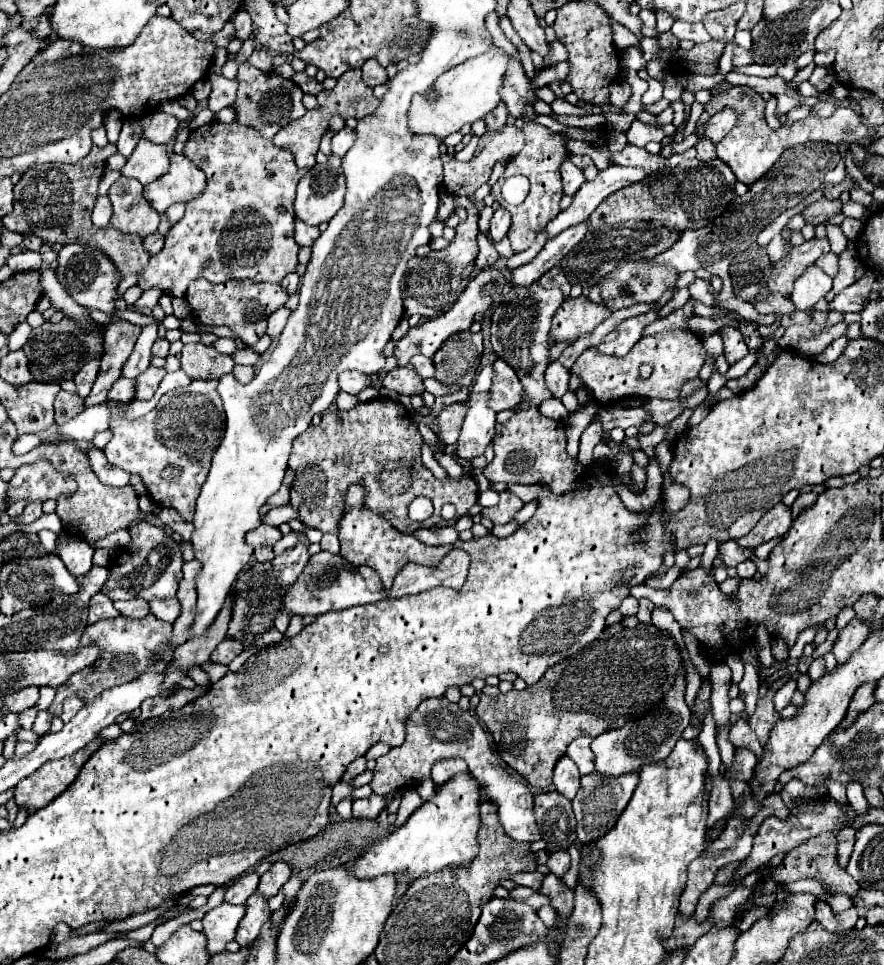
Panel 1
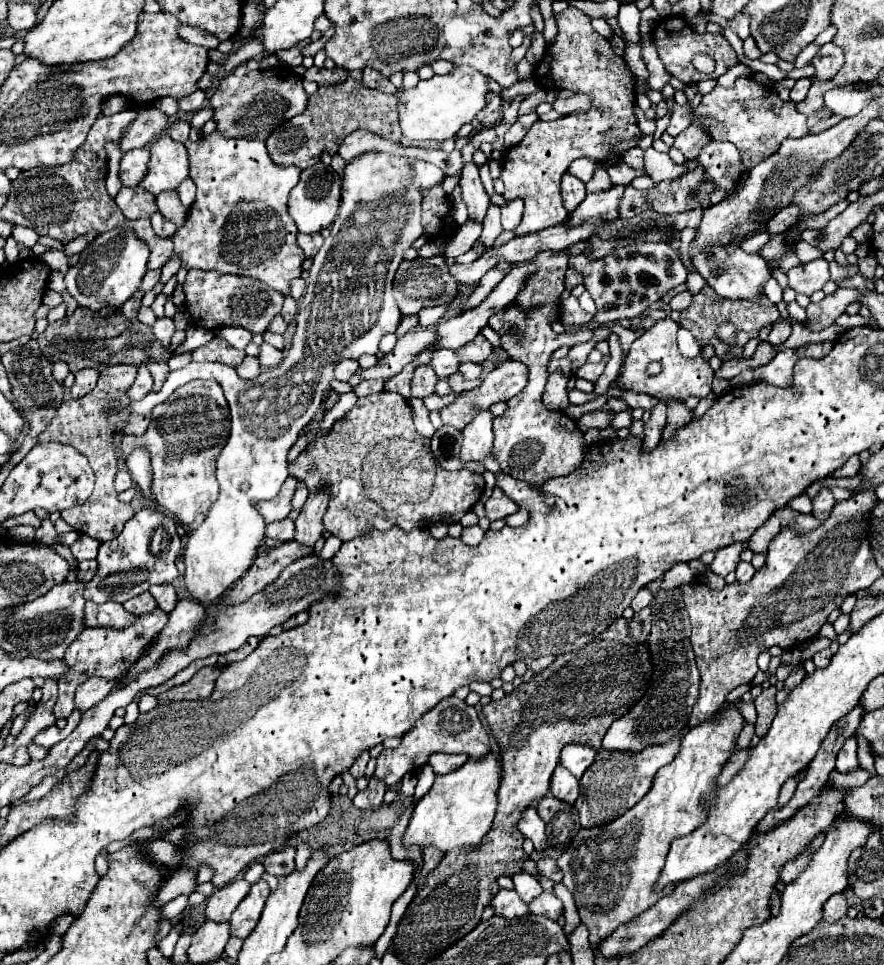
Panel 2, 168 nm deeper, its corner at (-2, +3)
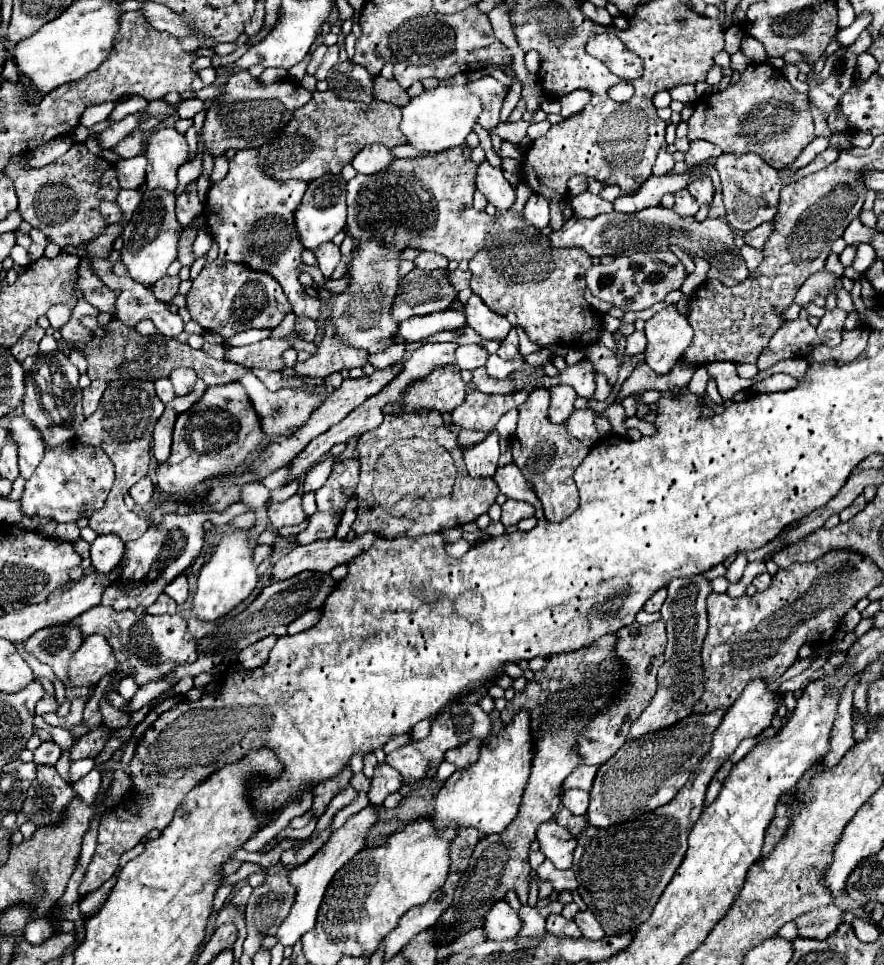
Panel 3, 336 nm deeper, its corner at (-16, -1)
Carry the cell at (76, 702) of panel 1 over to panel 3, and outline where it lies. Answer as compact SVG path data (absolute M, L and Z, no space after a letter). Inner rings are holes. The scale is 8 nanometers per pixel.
M124 677L118 685L118 693L125 699L130 699L136 693L138 685L132 681L132 677Z

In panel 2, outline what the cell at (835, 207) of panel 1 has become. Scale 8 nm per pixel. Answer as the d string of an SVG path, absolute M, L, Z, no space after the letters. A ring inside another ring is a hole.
M788 205L786 209L782 209L780 213L776 213L770 221L768 221L768 233L776 235L776 233L782 233L786 231L788 227L792 227L796 221L800 219L800 209L798 205Z

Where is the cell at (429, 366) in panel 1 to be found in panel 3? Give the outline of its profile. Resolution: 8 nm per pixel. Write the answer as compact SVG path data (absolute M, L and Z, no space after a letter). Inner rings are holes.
M470 343L470 345L462 345L456 351L456 365L460 369L470 369L474 371L476 367L486 365L488 359L488 351L480 345L480 343Z

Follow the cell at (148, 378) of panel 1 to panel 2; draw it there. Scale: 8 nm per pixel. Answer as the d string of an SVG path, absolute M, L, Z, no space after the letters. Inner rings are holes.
M162 361L162 363L150 363L148 365L148 371L150 371L150 375L152 375L152 379L154 379L154 387L152 387L152 391L160 391L162 389L162 383L166 381L166 375L168 375L168 365Z

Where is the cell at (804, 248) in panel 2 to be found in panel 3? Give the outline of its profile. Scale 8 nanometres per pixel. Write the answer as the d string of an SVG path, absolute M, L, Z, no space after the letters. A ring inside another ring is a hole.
M830 253L830 257L826 259L826 267L824 267L828 273L836 275L836 277L842 277L844 275L844 265L840 263L838 255L836 253Z

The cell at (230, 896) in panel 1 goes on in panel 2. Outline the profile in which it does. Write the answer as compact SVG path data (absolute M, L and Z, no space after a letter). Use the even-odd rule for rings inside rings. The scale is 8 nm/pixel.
M236 879L230 885L216 889L206 905L206 919L212 921L228 921L234 909L240 905L242 897L250 891L250 883L246 879Z

